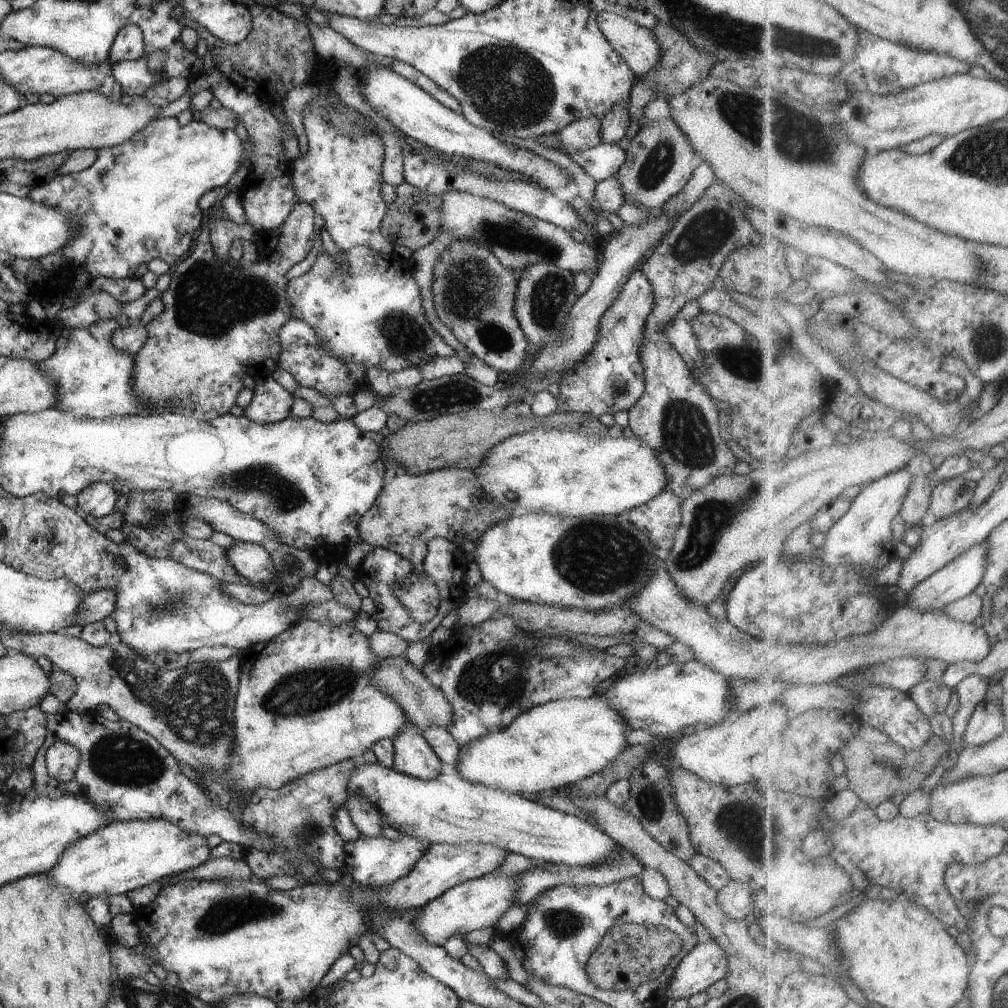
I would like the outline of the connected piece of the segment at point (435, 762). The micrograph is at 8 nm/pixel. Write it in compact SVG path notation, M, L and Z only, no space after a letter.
M408 721L392 739L394 768L414 778L432 780L445 771L441 758L425 740L421 729Z

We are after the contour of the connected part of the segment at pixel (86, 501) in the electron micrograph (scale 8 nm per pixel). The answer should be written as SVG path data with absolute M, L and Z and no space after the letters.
M114 483L89 484L82 492L77 494L77 506L88 515L103 517L114 510L119 495L120 492Z

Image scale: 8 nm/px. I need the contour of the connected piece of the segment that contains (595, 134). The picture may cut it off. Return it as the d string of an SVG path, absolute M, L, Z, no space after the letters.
M598 117L577 120L565 126L555 139L565 149L585 151L601 143L601 120Z

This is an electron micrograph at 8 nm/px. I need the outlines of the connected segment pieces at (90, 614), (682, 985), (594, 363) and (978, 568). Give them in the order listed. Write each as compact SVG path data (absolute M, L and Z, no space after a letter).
M102 589L95 593L87 593L78 607L79 615L75 616L77 624L87 624L103 621L115 607L115 593L110 589Z
M712 939L705 944L697 944L688 954L681 958L680 964L674 969L671 979L665 988L665 994L668 998L686 999L692 995L705 991L716 981L724 979L727 971L727 956Z
M634 270L618 296L609 304L599 320L594 346L563 372L558 382L558 413L582 413L590 418L600 414L629 411L645 391L643 366L639 350L644 338L646 317L654 306L653 288L641 270Z
M990 540L988 542L976 545L962 557L951 562L946 568L939 570L930 578L927 578L921 585L916 586L914 590L907 596L904 605L912 605L924 612L936 609L946 609L948 605L959 601L969 594L972 594L980 584L983 584L988 565L988 557L990 557Z

